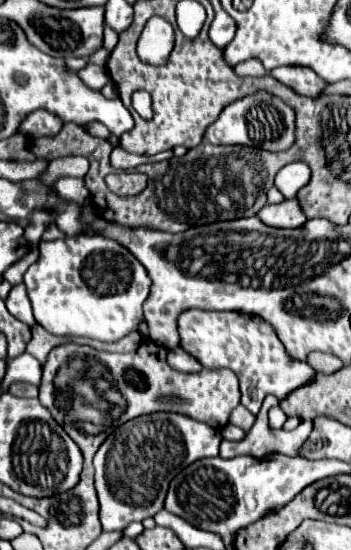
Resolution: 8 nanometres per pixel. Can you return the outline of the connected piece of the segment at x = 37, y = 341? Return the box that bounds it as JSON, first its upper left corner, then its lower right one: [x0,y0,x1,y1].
[26,324,74,364]

